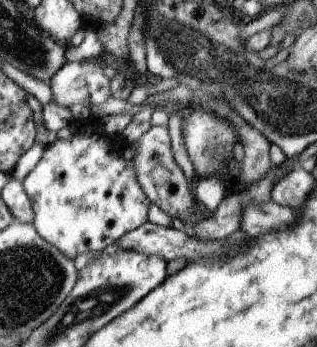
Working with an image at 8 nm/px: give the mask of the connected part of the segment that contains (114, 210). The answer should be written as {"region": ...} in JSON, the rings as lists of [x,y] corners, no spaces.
{"region":[[[93,117],[78,121],[71,128],[71,139],[57,138],[53,144],[46,146],[41,160],[22,182],[25,193],[32,202],[32,224],[35,230],[41,238],[73,261],[85,252],[101,254],[103,248],[113,245],[123,234],[132,232],[149,221],[151,202],[141,189],[135,166],[131,160],[125,160],[123,150],[114,148],[115,142],[103,133],[103,124],[103,119]]]}

